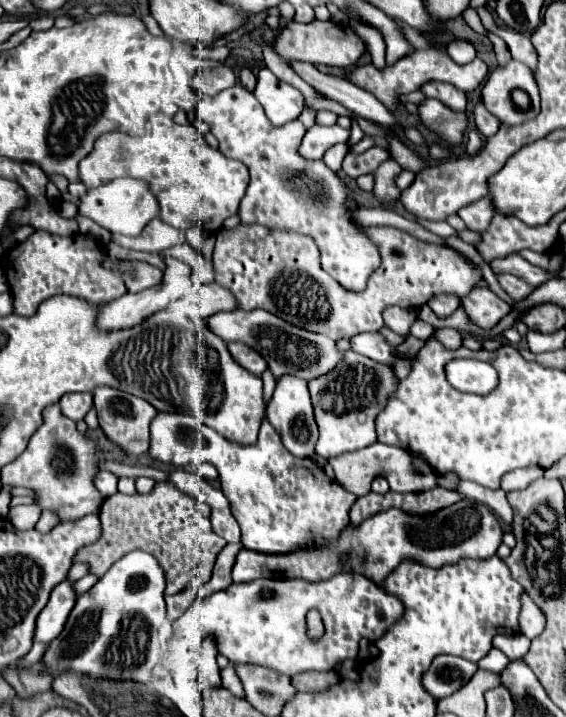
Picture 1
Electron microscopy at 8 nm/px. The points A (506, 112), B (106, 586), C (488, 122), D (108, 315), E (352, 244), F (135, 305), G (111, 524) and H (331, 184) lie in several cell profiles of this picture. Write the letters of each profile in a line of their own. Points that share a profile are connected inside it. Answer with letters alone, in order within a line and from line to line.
A
B
C
D F
E H
G

